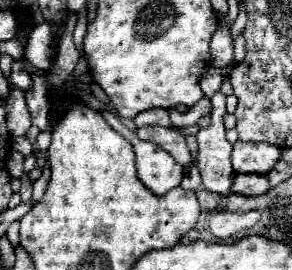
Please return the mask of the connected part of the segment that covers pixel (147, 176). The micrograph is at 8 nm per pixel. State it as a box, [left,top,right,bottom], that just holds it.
[100,109,184,195]

